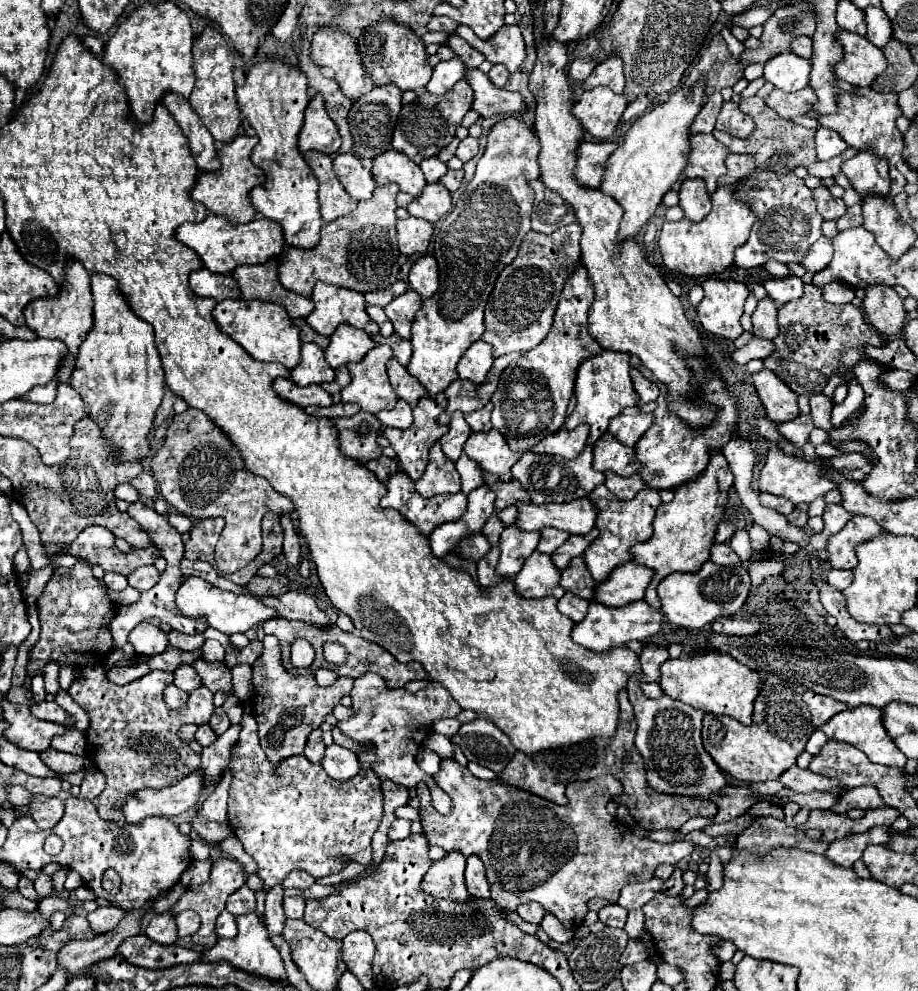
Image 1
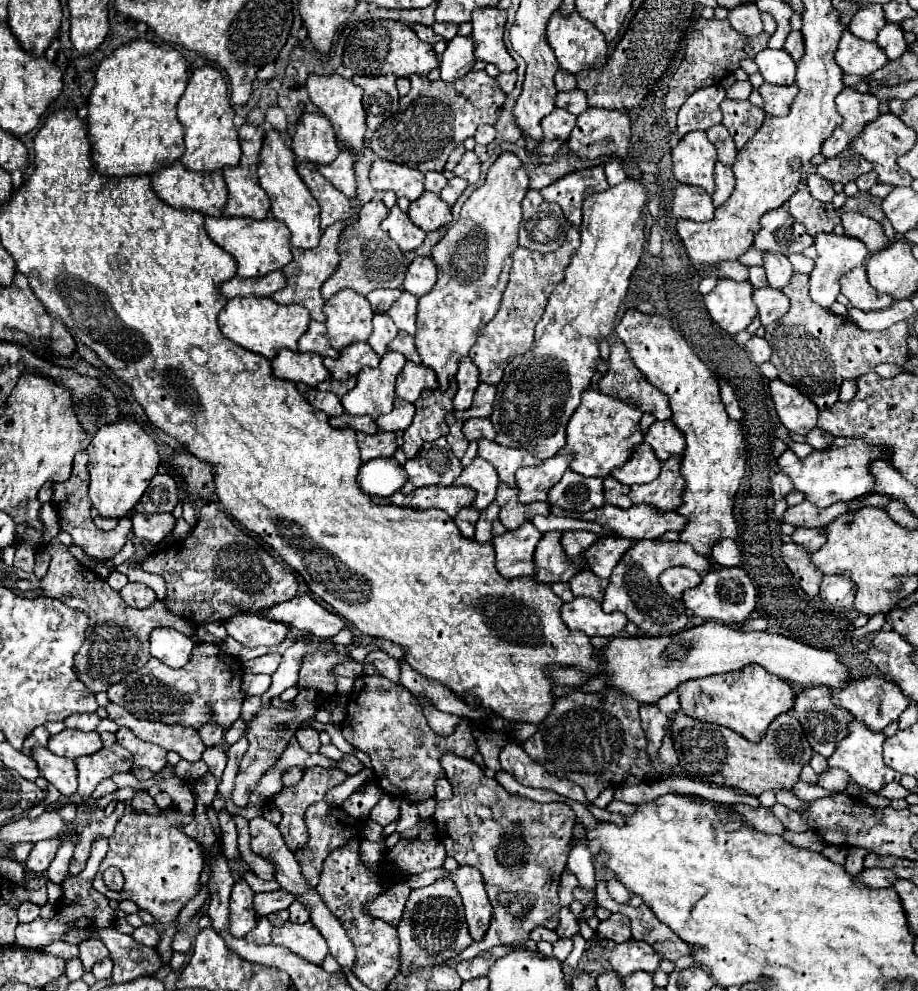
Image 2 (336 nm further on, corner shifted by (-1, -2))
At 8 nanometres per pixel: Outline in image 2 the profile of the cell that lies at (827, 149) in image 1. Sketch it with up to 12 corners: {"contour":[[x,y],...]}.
{"contour":[[852,88],[836,96],[844,118],[822,154],[838,156],[880,115],[878,100]]}

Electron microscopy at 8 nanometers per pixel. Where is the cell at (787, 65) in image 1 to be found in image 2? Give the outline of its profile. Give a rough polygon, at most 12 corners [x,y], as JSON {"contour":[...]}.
{"contour":[[762,50],[754,62],[770,84],[792,84],[796,64],[786,50]]}

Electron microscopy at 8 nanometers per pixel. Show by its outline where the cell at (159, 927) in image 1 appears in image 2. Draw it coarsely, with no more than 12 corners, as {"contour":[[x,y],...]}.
{"contour":[[140,926],[132,938],[144,946],[156,946],[160,936],[154,926]]}

